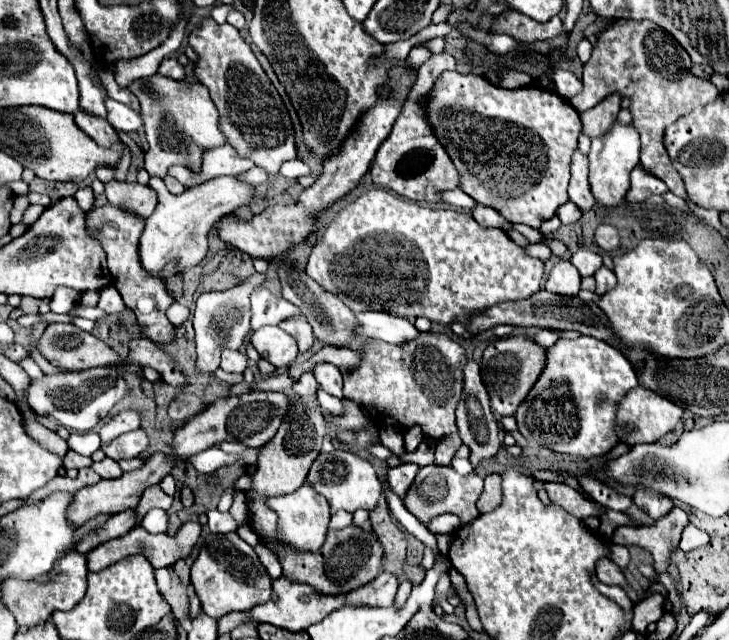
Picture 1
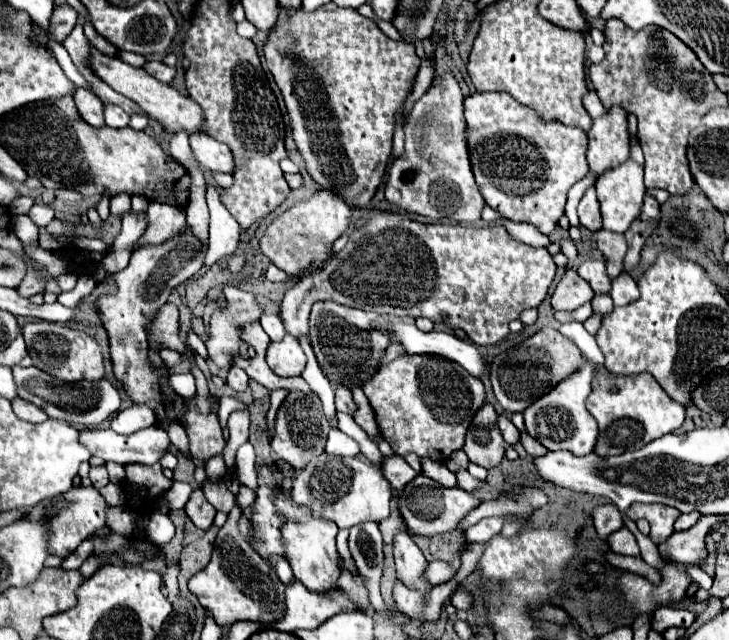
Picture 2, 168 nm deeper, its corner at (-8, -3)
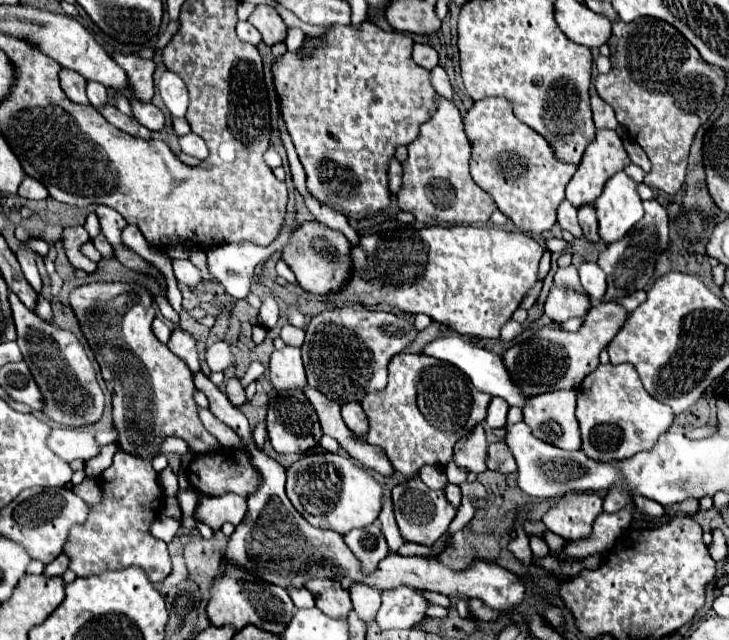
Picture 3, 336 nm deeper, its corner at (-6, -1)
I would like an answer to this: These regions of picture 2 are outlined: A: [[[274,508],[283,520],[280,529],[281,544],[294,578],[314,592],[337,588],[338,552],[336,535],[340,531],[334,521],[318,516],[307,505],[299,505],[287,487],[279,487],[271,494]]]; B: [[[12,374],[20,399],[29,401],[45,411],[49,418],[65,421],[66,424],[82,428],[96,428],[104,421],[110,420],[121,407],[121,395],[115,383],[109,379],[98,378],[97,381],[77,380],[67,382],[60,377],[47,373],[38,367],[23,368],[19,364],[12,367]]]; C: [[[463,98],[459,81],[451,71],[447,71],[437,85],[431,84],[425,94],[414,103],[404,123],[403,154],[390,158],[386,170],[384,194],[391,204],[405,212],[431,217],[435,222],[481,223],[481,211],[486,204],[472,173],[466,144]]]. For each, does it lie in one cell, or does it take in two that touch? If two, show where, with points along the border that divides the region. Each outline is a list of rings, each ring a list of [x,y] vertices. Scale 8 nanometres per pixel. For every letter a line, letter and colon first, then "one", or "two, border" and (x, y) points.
A: one
B: one
C: one

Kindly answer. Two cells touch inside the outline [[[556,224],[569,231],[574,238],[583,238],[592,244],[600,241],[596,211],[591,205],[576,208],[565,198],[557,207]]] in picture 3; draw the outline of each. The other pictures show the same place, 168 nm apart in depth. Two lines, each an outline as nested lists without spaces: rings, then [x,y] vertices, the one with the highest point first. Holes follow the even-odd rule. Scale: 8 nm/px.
[[[567,198],[557,207],[556,224],[565,231],[569,231],[573,237],[582,238],[582,230],[578,222],[578,208],[568,202]]]
[[[582,205],[578,208],[578,222],[585,241],[592,244],[600,241],[596,211],[591,205]]]

